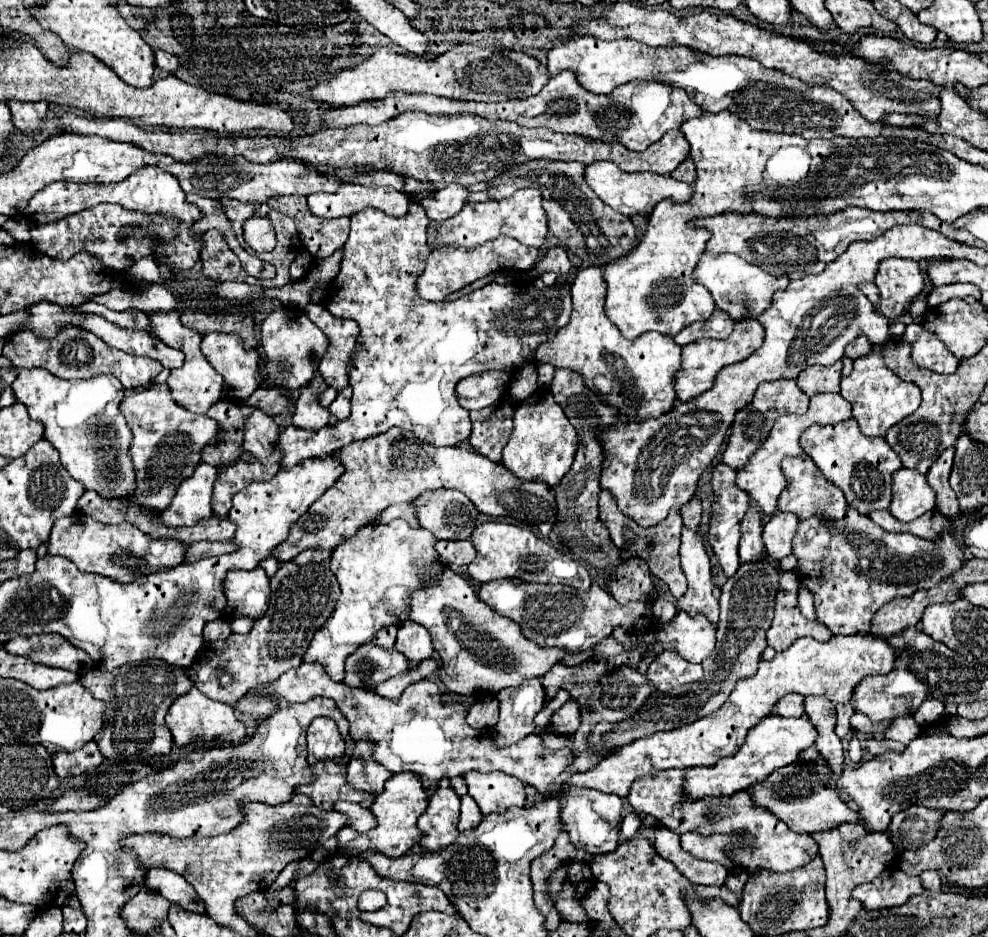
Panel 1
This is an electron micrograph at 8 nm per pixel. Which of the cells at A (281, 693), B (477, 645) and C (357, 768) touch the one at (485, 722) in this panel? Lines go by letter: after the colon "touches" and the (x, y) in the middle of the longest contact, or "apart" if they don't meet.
A: touches (470, 725)
B: touches (486, 696)
C: apart

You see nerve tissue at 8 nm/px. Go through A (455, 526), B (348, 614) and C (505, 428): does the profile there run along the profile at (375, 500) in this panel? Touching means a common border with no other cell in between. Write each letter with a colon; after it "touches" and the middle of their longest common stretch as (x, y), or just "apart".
A: touches (453, 489)
B: touches (352, 535)
C: touches (486, 457)

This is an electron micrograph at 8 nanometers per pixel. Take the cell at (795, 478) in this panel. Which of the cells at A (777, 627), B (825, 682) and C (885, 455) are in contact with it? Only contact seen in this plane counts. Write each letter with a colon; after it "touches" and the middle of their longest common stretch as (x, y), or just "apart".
A: touches (825, 625)
B: touches (851, 634)
C: touches (835, 485)

